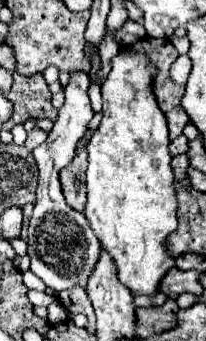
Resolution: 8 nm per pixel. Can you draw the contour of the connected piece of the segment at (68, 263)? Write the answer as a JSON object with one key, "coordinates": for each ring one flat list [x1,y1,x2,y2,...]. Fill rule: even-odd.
{"coordinates":[[70,74,70,84,64,92,66,102,58,112,58,120,54,122,46,142,32,152,38,164,38,198,34,202,34,212,28,226,28,254,32,260,30,270,54,292,70,290,74,286,86,288,88,278,100,258,100,242,92,234,86,216,68,206,60,186,60,170,72,162,76,142,86,134,88,122,94,118,94,110,88,98,88,84,88,74]]}

